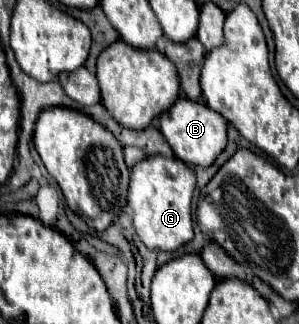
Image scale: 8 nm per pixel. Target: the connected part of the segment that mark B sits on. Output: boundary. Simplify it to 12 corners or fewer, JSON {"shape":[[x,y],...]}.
{"shape":[[179,97],[159,129],[189,165],[209,167],[227,145],[227,121]]}

